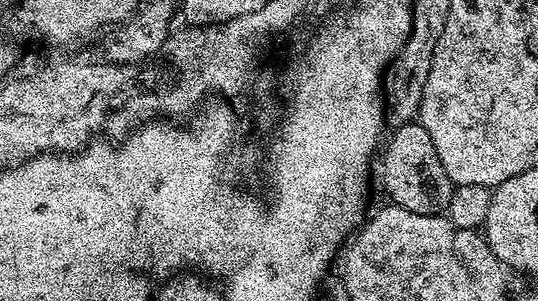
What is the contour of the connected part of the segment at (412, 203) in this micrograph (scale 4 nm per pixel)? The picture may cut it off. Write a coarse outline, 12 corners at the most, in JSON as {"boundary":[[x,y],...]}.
{"boundary":[[428,128],[385,139],[382,186],[408,212],[445,215],[455,184]]}

